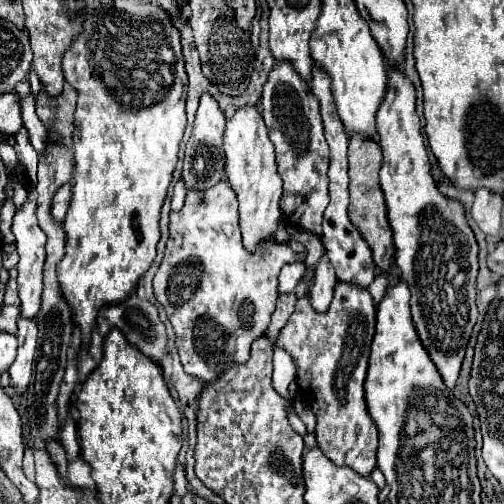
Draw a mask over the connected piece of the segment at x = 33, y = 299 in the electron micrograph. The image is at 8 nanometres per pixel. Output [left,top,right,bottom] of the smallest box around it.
[13,180,45,320]

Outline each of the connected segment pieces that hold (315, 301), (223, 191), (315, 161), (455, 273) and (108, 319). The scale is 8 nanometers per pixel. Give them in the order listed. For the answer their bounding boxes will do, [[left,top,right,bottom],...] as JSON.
[[311,254,335,312],[153,182,308,384],[261,62,329,236],[377,68,479,390],[97,294,169,366]]

